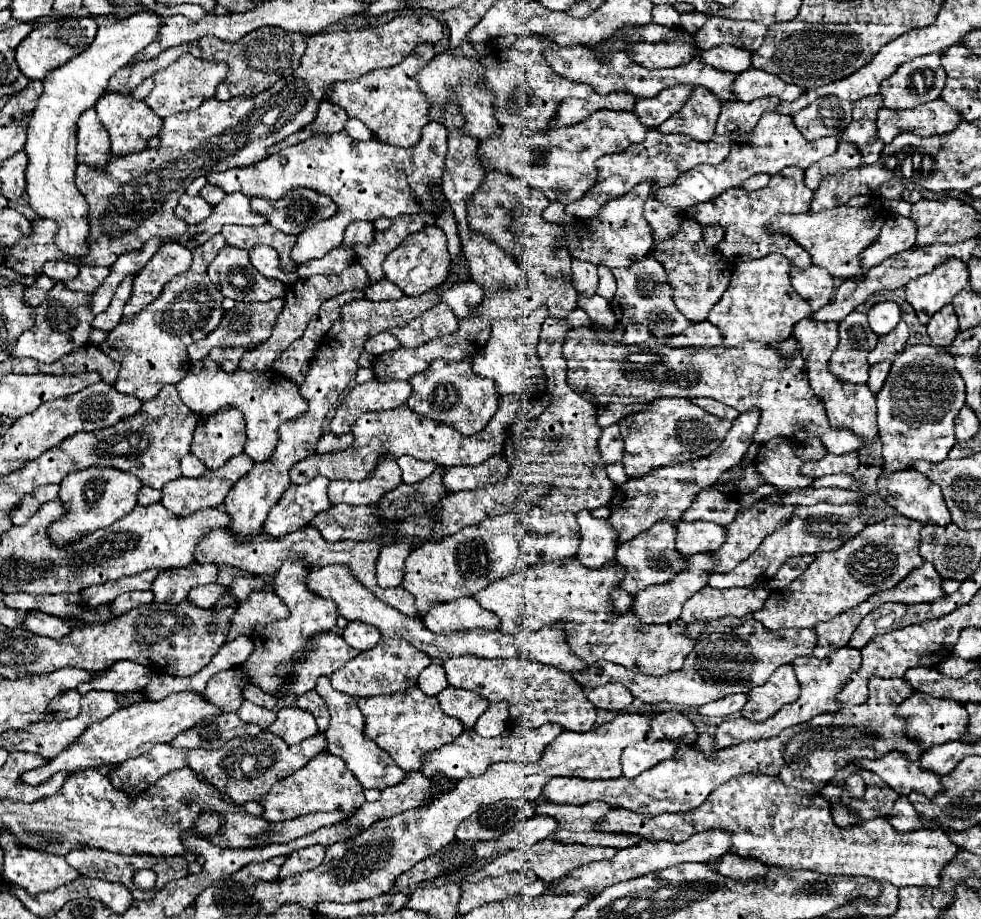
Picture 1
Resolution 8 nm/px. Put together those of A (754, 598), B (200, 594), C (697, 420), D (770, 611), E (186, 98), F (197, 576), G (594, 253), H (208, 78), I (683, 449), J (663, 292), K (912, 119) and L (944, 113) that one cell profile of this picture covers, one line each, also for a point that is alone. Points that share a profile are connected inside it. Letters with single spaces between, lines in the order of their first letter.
A
B
C I
D
E H
F
G
J
K L

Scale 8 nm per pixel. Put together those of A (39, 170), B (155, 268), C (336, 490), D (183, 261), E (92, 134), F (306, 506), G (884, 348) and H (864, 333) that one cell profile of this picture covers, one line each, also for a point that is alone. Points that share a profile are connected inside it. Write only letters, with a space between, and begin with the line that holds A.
A
B D
C
E
F
G
H

